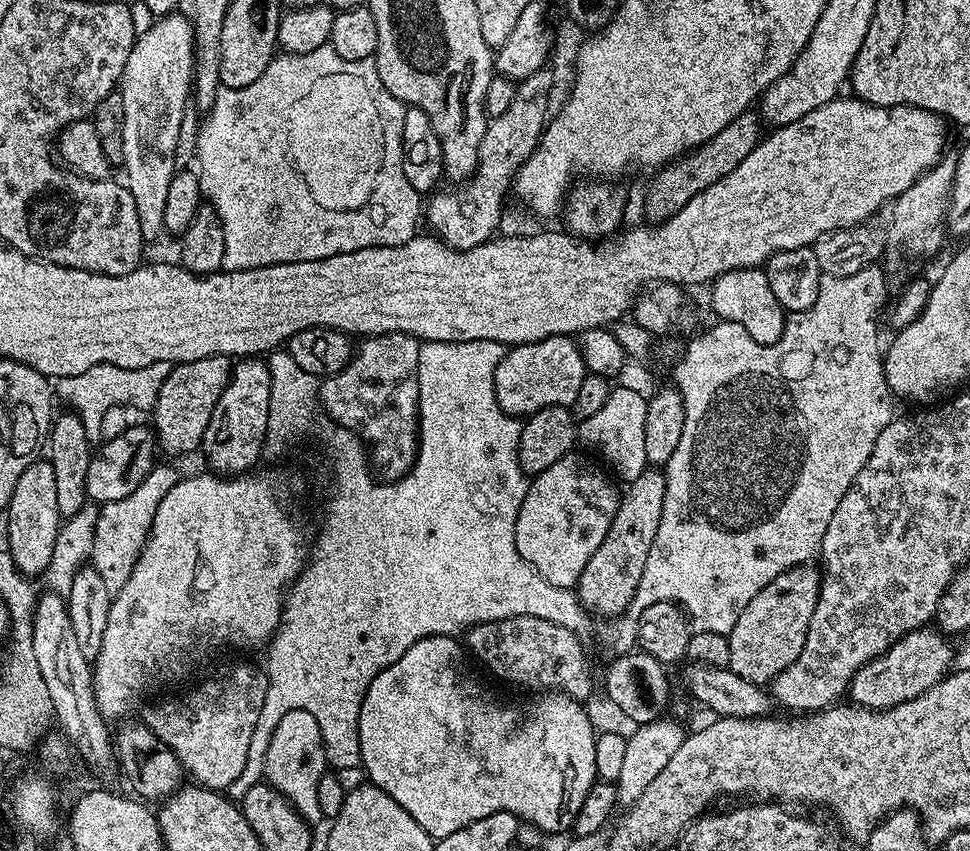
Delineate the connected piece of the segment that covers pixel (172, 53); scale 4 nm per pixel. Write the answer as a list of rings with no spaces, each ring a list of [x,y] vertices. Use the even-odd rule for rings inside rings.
[[[169,14],[153,19],[152,25],[148,29],[141,31],[137,35],[134,46],[130,50],[130,58],[126,58],[126,70],[124,77],[120,79],[118,91],[122,94],[122,110],[124,111],[124,121],[122,122],[122,142],[124,143],[124,162],[122,165],[123,171],[128,171],[128,180],[126,186],[130,190],[130,194],[134,198],[134,206],[138,210],[138,226],[142,226],[142,234],[145,241],[152,242],[164,232],[164,219],[166,218],[166,194],[170,190],[170,178],[177,172],[174,164],[175,146],[177,145],[178,130],[182,130],[182,118],[184,113],[190,108],[190,91],[192,87],[192,78],[196,66],[196,39],[192,36],[192,21],[187,15]]]

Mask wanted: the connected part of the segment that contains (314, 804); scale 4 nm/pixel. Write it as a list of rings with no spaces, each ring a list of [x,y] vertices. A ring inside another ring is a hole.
[[[290,710],[290,714],[285,714],[282,722],[278,722],[278,726],[268,743],[268,749],[264,751],[262,757],[263,779],[290,801],[303,820],[316,826],[322,820],[320,807],[318,806],[318,782],[325,774],[326,761],[324,759],[322,730],[318,730],[318,722],[314,722],[314,714],[306,714],[306,710]]]

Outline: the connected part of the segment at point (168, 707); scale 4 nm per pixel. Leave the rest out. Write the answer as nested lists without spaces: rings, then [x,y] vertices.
[[[236,664],[221,680],[204,680],[181,700],[149,703],[143,709],[142,723],[174,750],[185,773],[193,776],[197,785],[227,790],[249,759],[250,738],[254,738],[254,726],[258,726],[267,689],[268,681],[261,669],[259,672],[248,664]]]

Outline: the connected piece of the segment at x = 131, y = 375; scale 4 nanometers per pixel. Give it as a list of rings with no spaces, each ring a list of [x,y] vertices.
[[[154,362],[149,366],[136,368],[99,363],[98,366],[92,366],[82,374],[59,377],[54,384],[54,394],[59,401],[62,399],[68,402],[67,405],[79,414],[86,429],[89,445],[96,446],[101,443],[99,424],[104,412],[111,406],[118,405],[127,406],[136,412],[149,411],[157,400],[162,382],[169,376],[169,367],[166,362]]]

